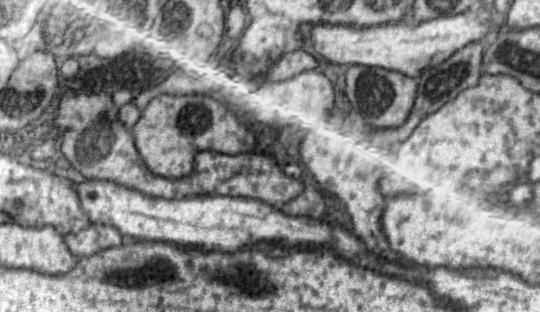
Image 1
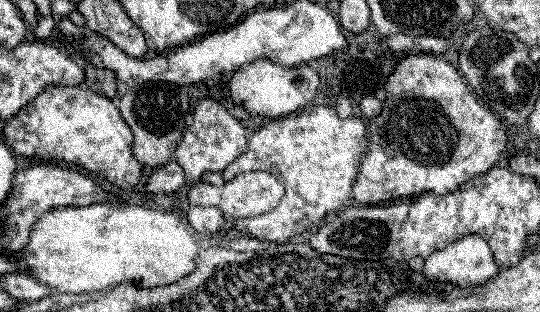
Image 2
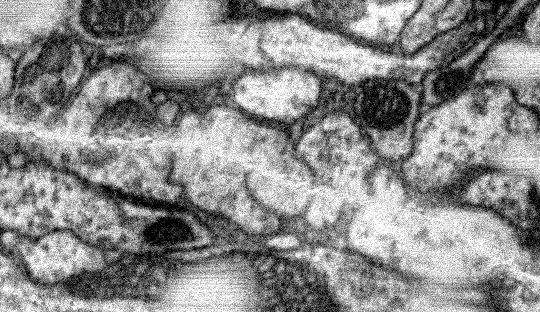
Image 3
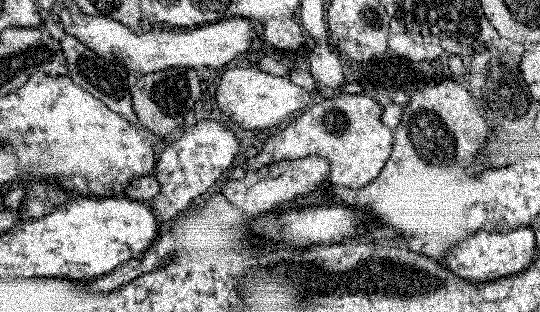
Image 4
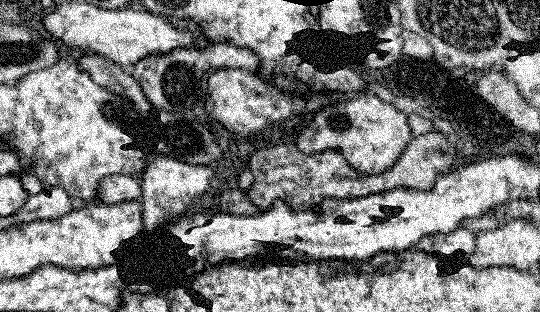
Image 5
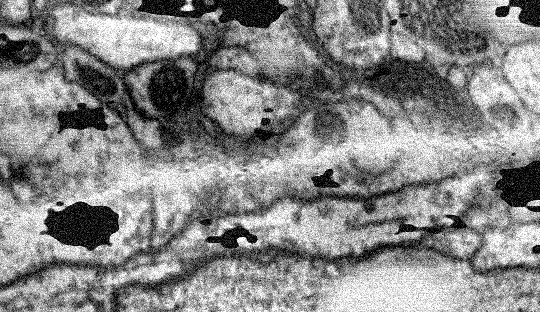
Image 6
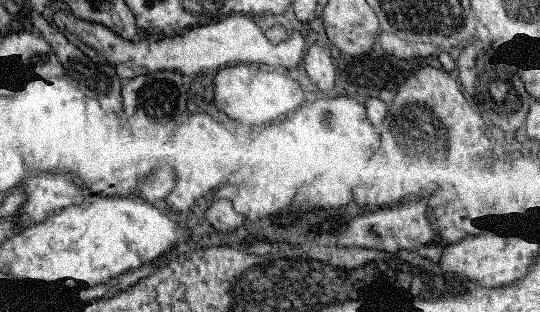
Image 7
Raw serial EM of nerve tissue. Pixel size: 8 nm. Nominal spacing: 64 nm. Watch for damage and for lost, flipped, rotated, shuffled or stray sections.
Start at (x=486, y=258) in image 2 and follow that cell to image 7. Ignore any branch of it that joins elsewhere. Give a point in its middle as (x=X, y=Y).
(x=491, y=261)

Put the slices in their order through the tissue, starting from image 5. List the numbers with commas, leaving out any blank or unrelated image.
5, 6, 1, 4, 7, 3, 2

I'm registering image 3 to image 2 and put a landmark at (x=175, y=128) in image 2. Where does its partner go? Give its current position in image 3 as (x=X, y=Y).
(x=371, y=130)

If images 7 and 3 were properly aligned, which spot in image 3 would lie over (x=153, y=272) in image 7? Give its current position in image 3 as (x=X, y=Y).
(x=386, y=269)

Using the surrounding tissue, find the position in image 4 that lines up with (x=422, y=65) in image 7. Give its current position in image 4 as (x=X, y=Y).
(x=429, y=66)

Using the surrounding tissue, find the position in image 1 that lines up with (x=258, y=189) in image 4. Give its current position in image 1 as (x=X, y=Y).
(x=272, y=186)

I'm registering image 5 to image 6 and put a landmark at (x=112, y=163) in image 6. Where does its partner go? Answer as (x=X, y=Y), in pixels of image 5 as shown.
(x=120, y=159)

